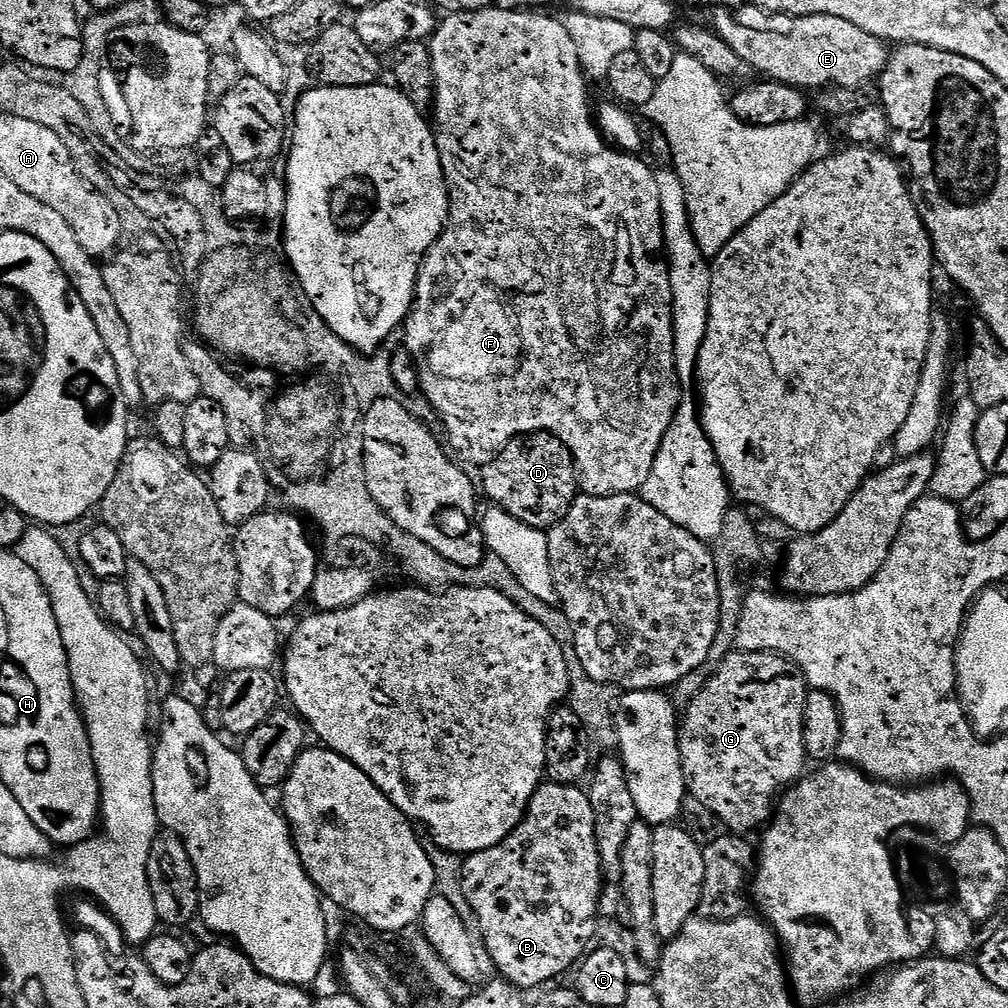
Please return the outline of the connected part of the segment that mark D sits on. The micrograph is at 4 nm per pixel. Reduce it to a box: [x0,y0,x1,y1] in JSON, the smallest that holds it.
[482,432,578,530]

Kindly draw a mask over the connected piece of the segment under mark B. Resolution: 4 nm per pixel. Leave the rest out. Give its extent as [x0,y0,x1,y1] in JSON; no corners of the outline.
[460,782,602,990]

